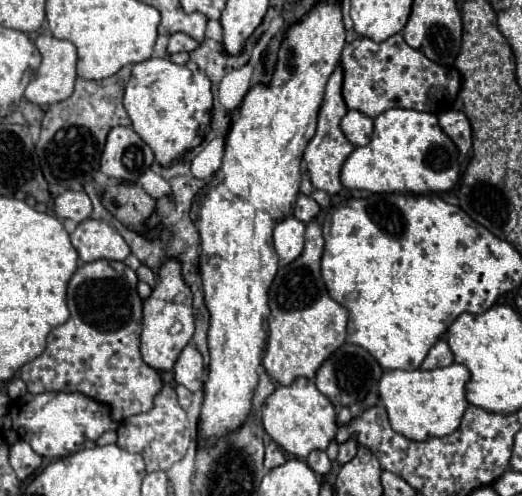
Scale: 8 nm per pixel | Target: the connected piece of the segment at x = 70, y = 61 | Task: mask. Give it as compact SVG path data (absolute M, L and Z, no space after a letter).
M43 33L37 37L35 41L39 53L43 55L43 61L39 65L39 69L33 73L33 79L29 81L27 89L25 89L25 99L29 99L31 103L37 105L51 105L51 103L59 103L63 99L67 99L73 93L73 85L77 79L75 73L75 65L77 65L77 49L71 41L65 39L57 39L49 33Z

